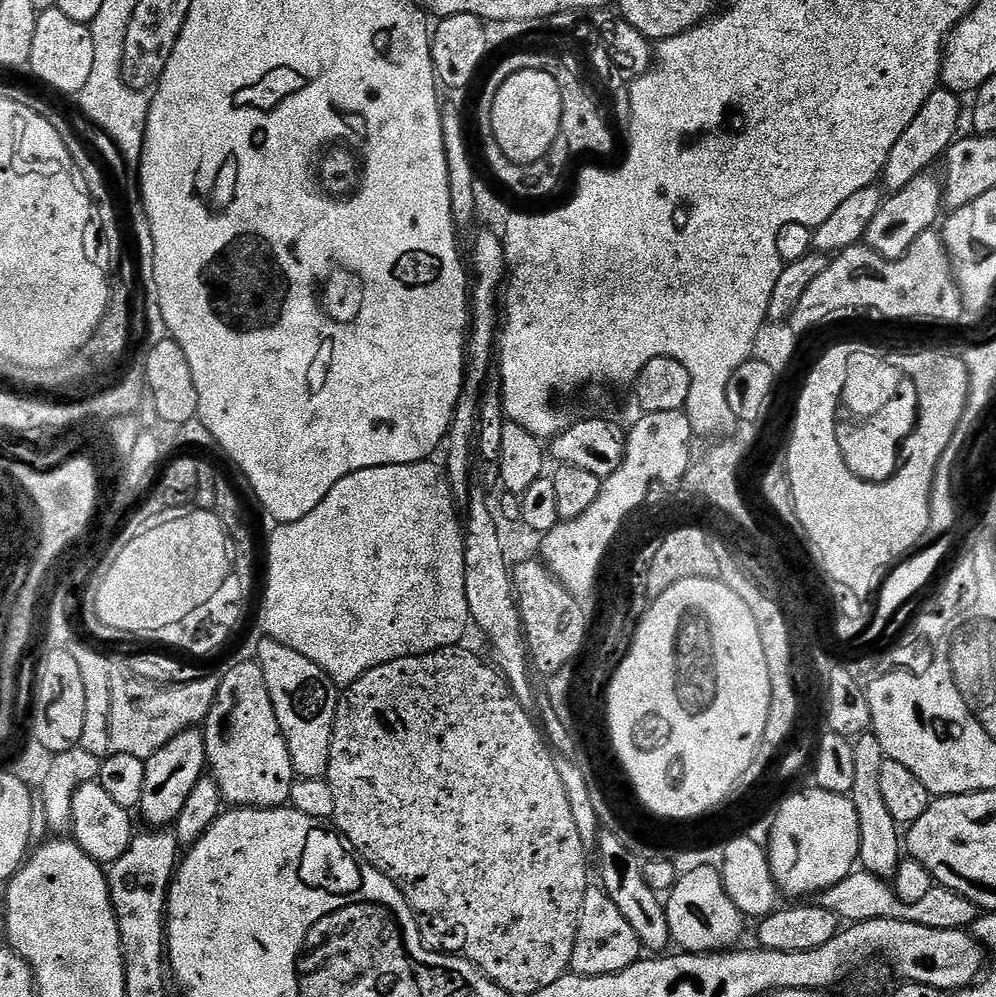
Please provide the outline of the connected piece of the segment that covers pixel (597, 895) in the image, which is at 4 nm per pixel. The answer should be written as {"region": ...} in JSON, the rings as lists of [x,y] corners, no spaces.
{"region":[[[588,887],[578,914],[578,934],[574,938],[571,971],[577,976],[613,976],[635,964],[641,956],[639,938],[625,915],[602,887]]]}

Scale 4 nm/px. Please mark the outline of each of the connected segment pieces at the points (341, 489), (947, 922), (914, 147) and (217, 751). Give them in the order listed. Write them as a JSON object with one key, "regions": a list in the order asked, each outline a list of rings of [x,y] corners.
{"regions":[[[[419,460],[420,468],[411,468],[409,464],[391,464],[358,470],[339,480],[334,490],[330,490],[330,494],[326,494],[326,498],[322,498],[322,502],[318,502],[318,506],[314,506],[310,514],[306,514],[306,518],[276,526],[268,540],[268,585],[264,588],[264,605],[260,608],[263,635],[269,640],[277,640],[298,650],[298,654],[306,654],[310,662],[318,662],[318,666],[326,670],[328,677],[337,686],[352,684],[362,674],[398,658],[421,656],[427,652],[436,652],[439,648],[457,647],[463,641],[460,639],[470,629],[466,602],[463,525],[456,514],[457,505],[452,496],[447,471],[439,463],[434,463],[436,462],[432,460]]],[[[854,870],[850,875],[828,888],[826,891],[817,893],[812,902],[819,908],[828,909],[845,923],[860,923],[862,921],[872,920],[898,920],[910,921],[915,925],[927,926],[930,929],[969,929],[979,920],[980,909],[976,904],[970,902],[966,897],[952,891],[949,888],[940,885],[933,885],[933,888],[928,891],[920,901],[914,905],[907,905],[900,901],[894,894],[893,887],[883,878],[880,878],[870,872],[863,870]]],[[[940,86],[930,98],[926,98],[926,106],[918,110],[914,122],[902,130],[902,138],[894,142],[894,150],[890,150],[890,158],[886,158],[886,166],[882,173],[882,184],[889,193],[902,190],[902,186],[910,186],[914,178],[925,175],[932,163],[939,161],[957,139],[956,131],[960,128],[960,100],[957,93],[949,92]]],[[[248,658],[220,676],[218,694],[208,712],[208,719],[202,725],[202,731],[208,755],[206,768],[218,782],[225,805],[233,808],[278,808],[291,801],[294,773],[290,750],[278,726],[274,702],[270,702],[270,690],[266,690],[266,678],[255,659]]]]}

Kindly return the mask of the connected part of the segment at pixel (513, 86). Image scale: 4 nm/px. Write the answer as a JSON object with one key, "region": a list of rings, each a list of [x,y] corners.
{"region":[[[521,70],[513,74],[498,89],[493,102],[493,134],[506,158],[519,164],[541,160],[561,135],[562,95],[558,84],[542,70]]]}

